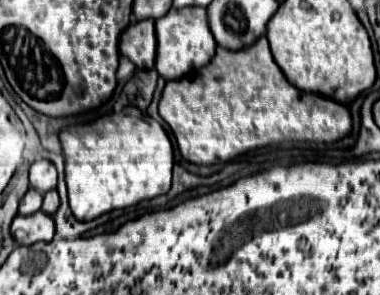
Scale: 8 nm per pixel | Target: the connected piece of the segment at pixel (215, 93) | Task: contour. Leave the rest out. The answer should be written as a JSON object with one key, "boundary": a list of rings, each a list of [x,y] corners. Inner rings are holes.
{"boundary":[[[260,37],[256,45],[250,45],[242,51],[228,51],[218,47],[214,59],[204,69],[198,69],[196,73],[190,73],[178,81],[168,81],[162,91],[158,111],[160,117],[170,125],[182,157],[194,165],[226,163],[252,149],[284,141],[334,143],[348,137],[352,131],[352,117],[346,105],[314,93],[304,93],[288,83],[282,69],[272,59],[266,37]]]}

